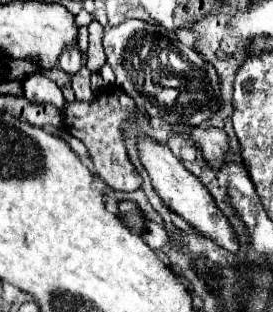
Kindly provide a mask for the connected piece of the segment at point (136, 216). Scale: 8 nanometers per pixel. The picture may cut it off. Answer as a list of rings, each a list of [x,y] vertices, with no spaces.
[[[121,201],[121,203],[119,203],[119,215],[123,217],[123,221],[125,221],[131,229],[135,229],[135,231],[139,231],[139,233],[145,231],[145,215],[143,215],[143,211],[137,207],[135,201]]]

